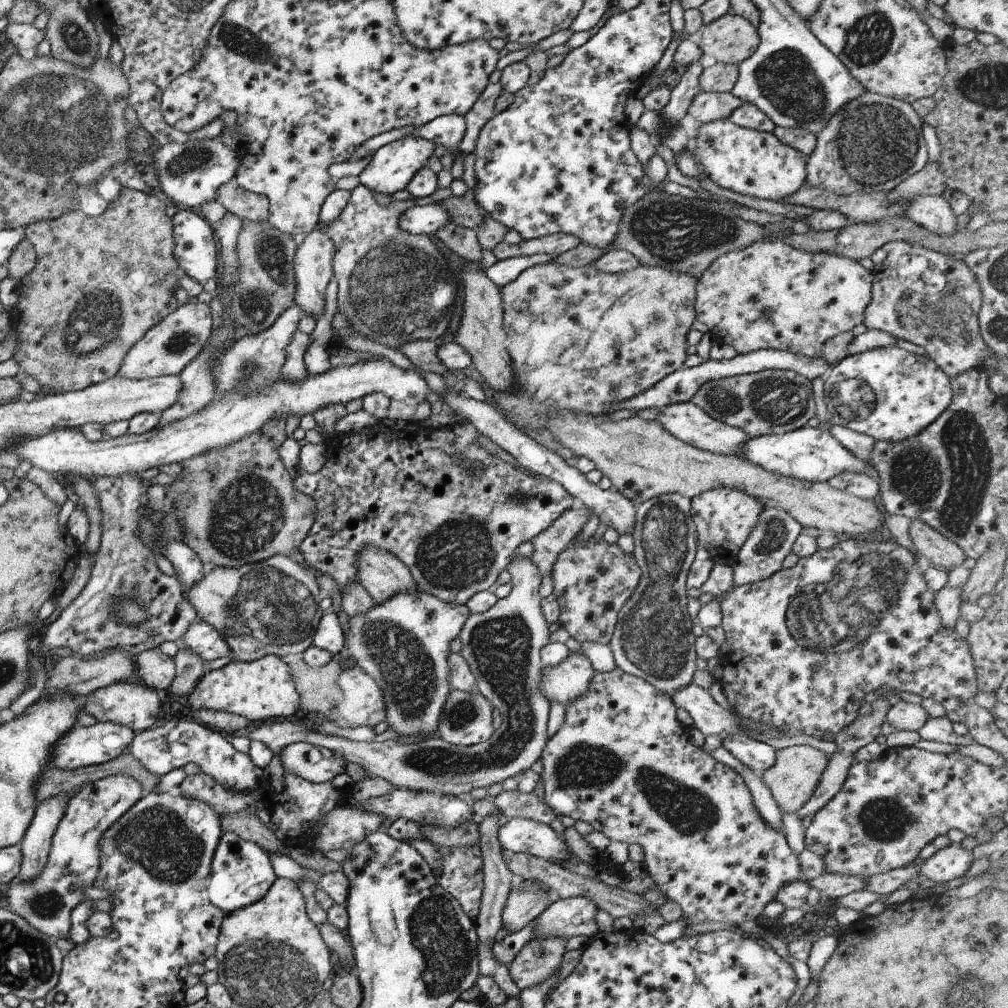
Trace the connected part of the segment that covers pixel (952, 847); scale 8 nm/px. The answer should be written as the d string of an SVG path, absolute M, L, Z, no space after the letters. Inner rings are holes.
M951 843L949 846L938 849L928 860L920 861L918 876L946 884L964 876L971 868L972 862L974 862L972 851L962 848L960 843Z

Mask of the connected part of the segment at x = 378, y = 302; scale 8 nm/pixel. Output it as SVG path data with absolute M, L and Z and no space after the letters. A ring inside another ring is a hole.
M363 185L351 191L348 205L334 222L324 231L334 242L333 276L339 288L337 293L338 312L342 312L354 332L364 334L372 342L381 343L390 349L397 349L415 338L429 338L435 341L436 336L445 334L442 318L448 318L448 310L455 306L458 292L458 281L449 266L444 252L437 247L437 241L430 235L410 235L398 226L400 218L408 208L416 206L414 198L398 200L380 206L372 192Z

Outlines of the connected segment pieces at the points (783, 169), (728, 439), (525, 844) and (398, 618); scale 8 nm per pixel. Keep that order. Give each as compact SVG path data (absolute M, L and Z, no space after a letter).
M730 118L702 124L691 147L712 182L745 196L782 202L796 194L806 181L805 157L798 150L780 142L773 132L742 128Z
M691 401L660 408L660 414L656 420L658 420L658 424L662 424L664 430L668 430L681 442L720 455L734 455L734 452L738 452L738 448L742 448L751 438L744 430L711 418L702 408L695 406Z
M511 818L500 826L497 836L502 849L530 854L549 862L564 862L573 854L549 824L526 818Z
M397 592L364 614L348 618L346 646L353 664L366 670L386 700L386 720L400 738L437 732L444 702L450 694L450 642L471 616L466 605L442 602L426 592Z

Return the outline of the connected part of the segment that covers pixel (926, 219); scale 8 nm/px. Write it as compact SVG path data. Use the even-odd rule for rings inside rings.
M947 195L915 196L907 203L902 217L906 217L919 226L924 226L934 234L950 236L959 230L957 217L954 216Z

